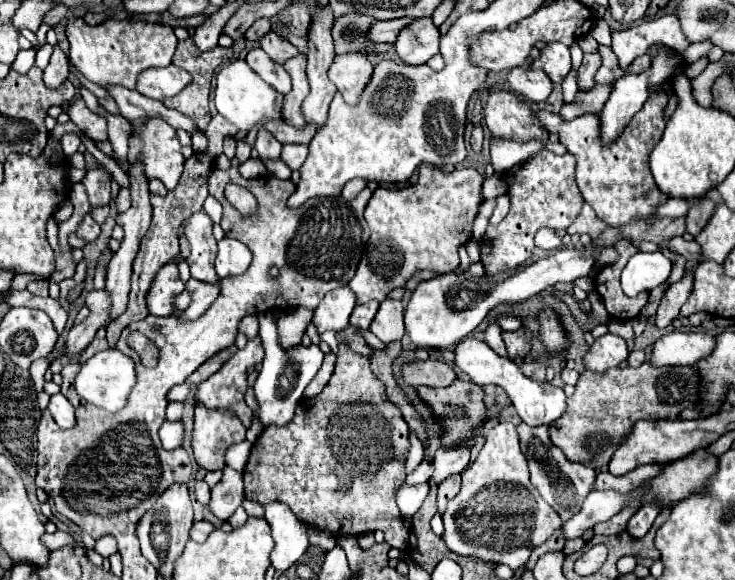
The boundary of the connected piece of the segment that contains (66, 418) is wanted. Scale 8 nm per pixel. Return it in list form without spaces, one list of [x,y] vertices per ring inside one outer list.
[[[54,394],[50,398],[48,410],[52,412],[52,416],[60,428],[72,428],[74,426],[74,406],[62,394]]]

